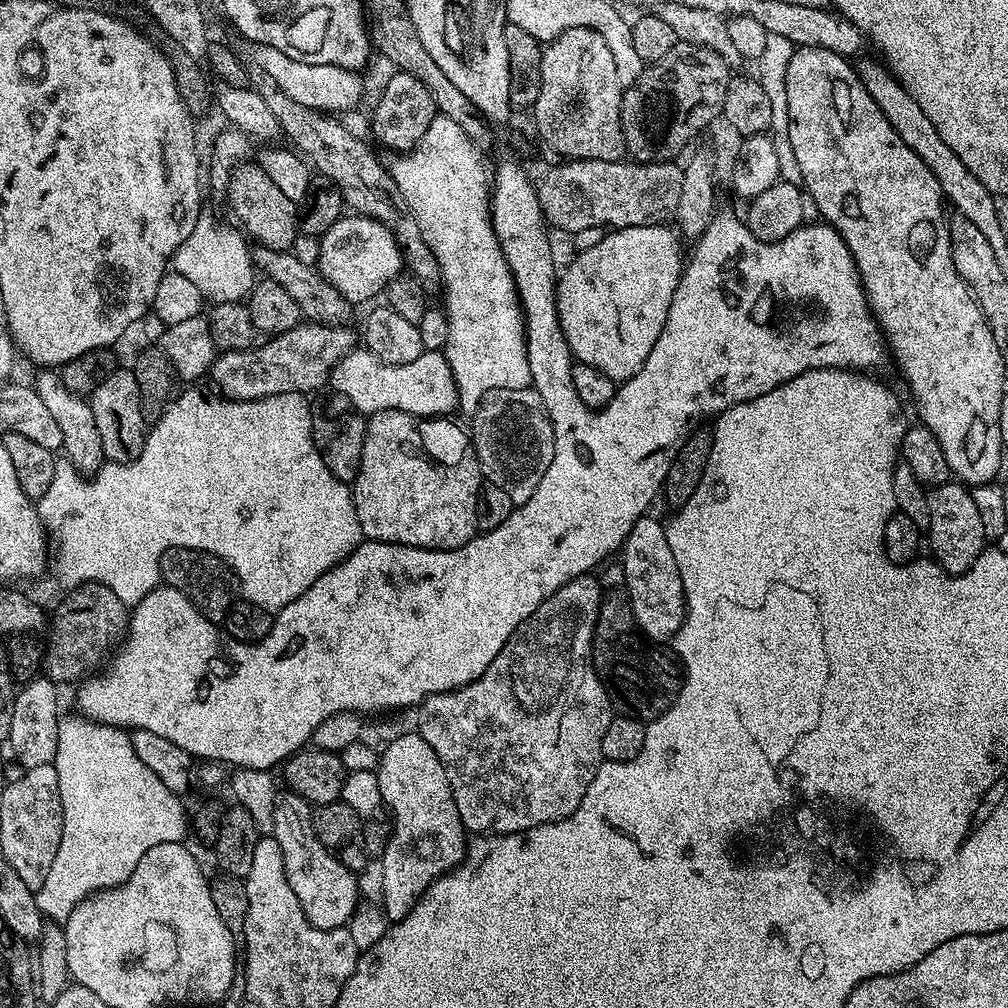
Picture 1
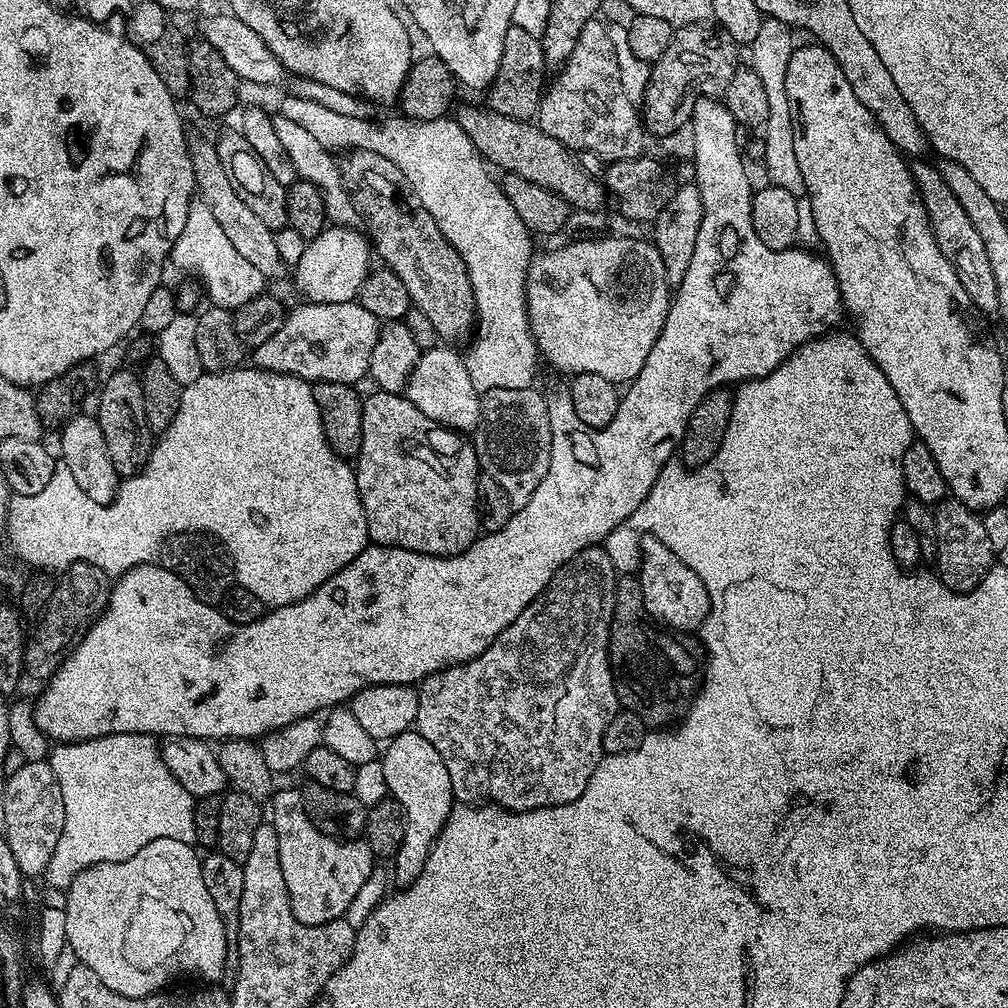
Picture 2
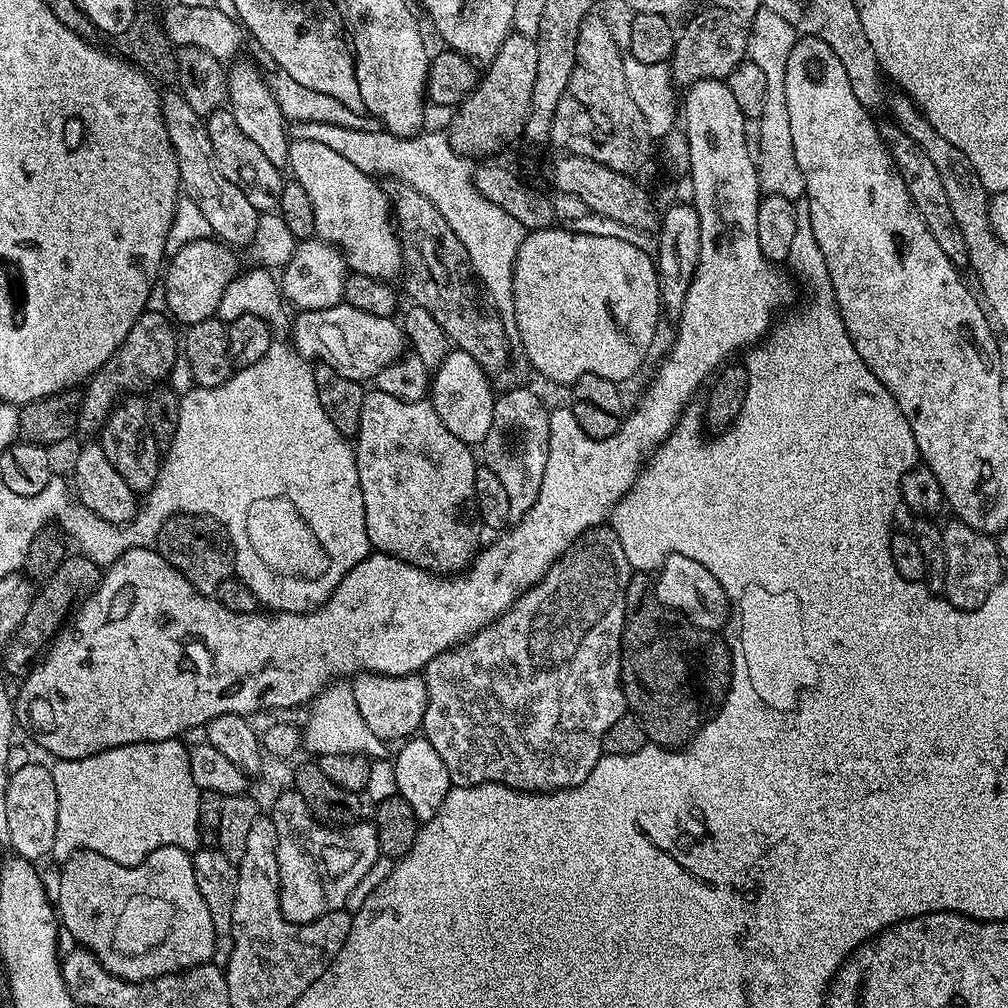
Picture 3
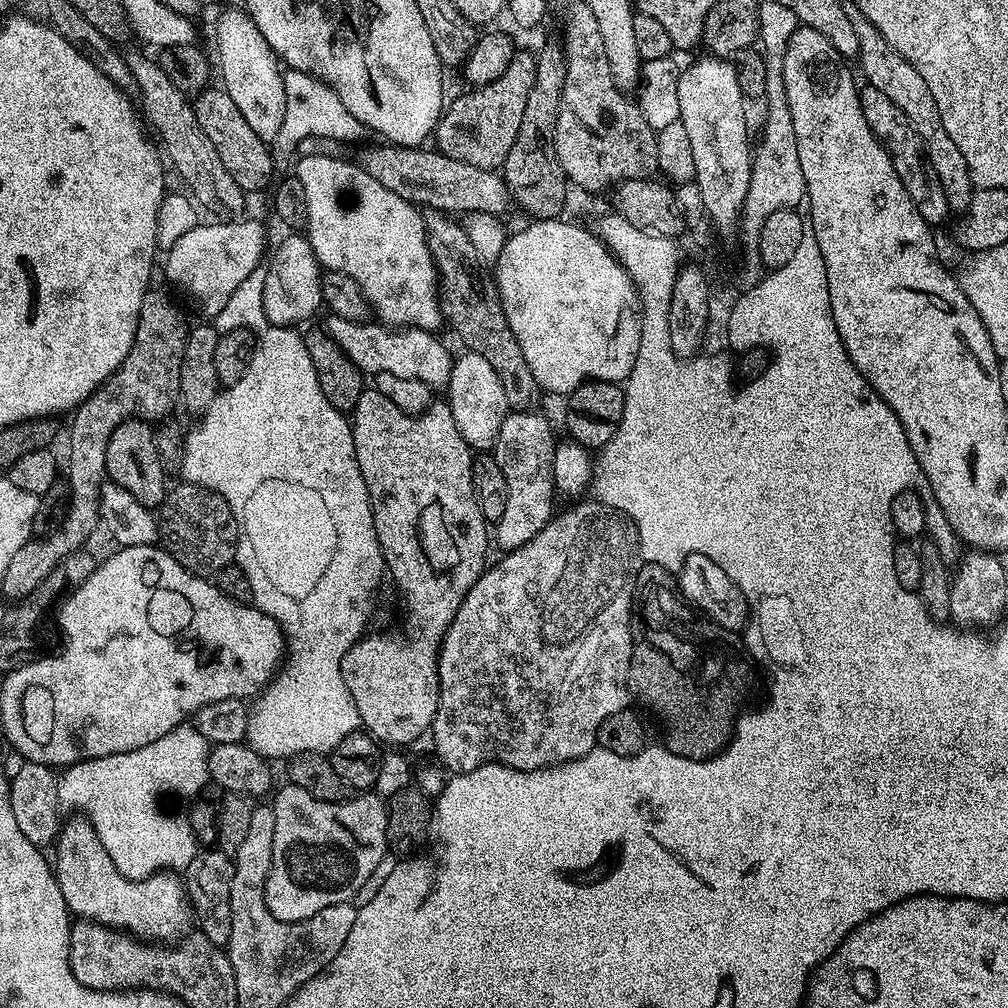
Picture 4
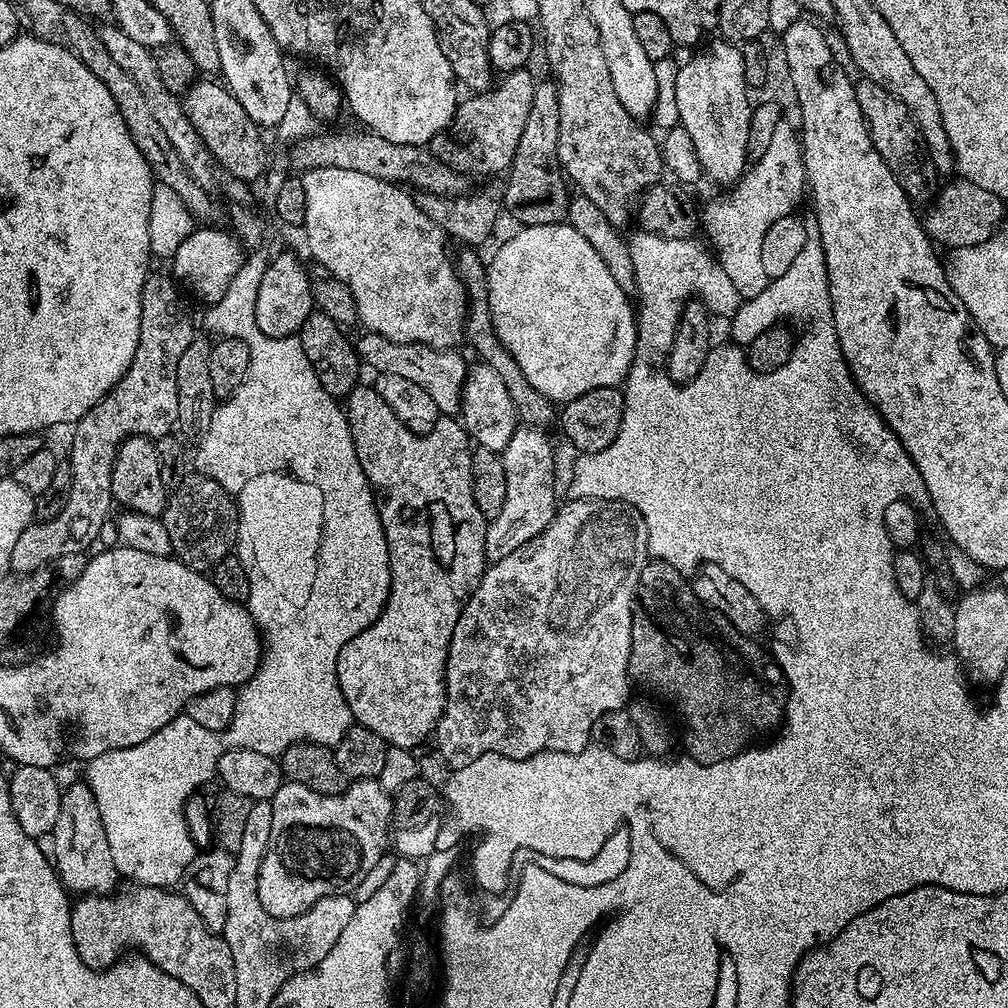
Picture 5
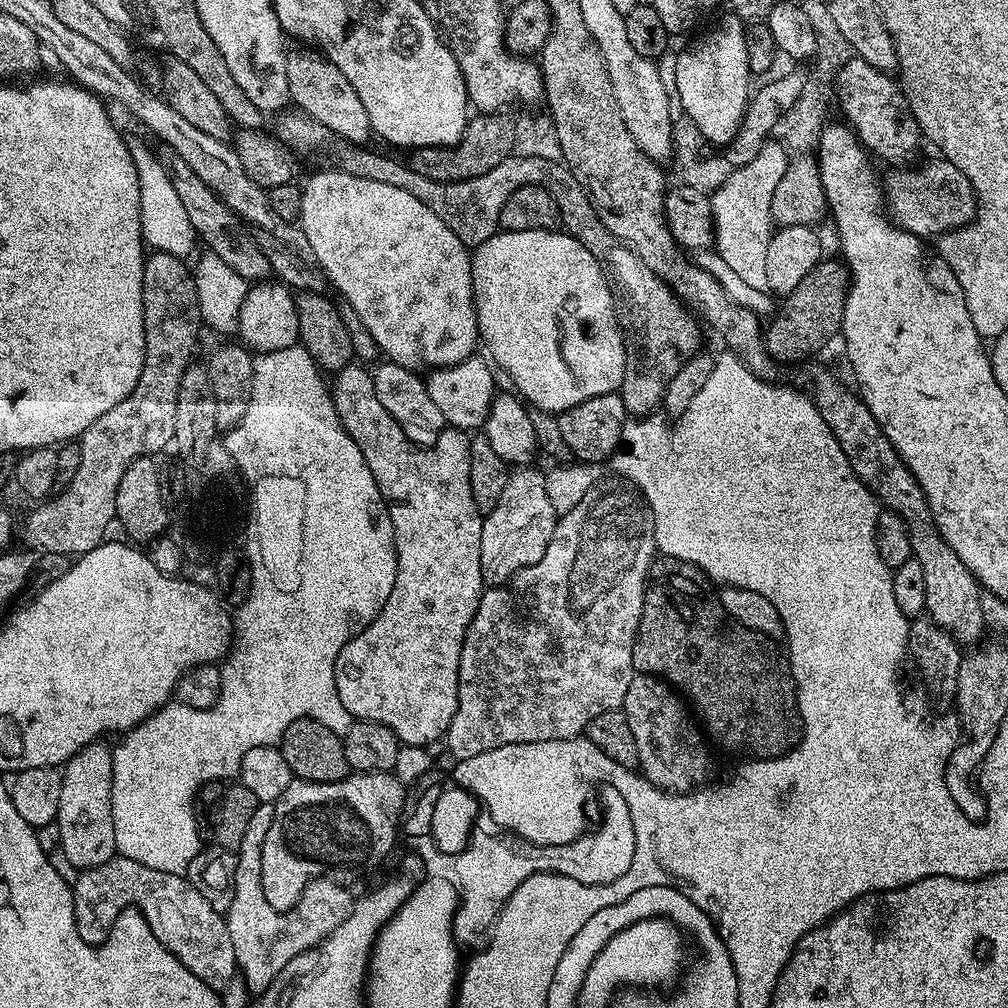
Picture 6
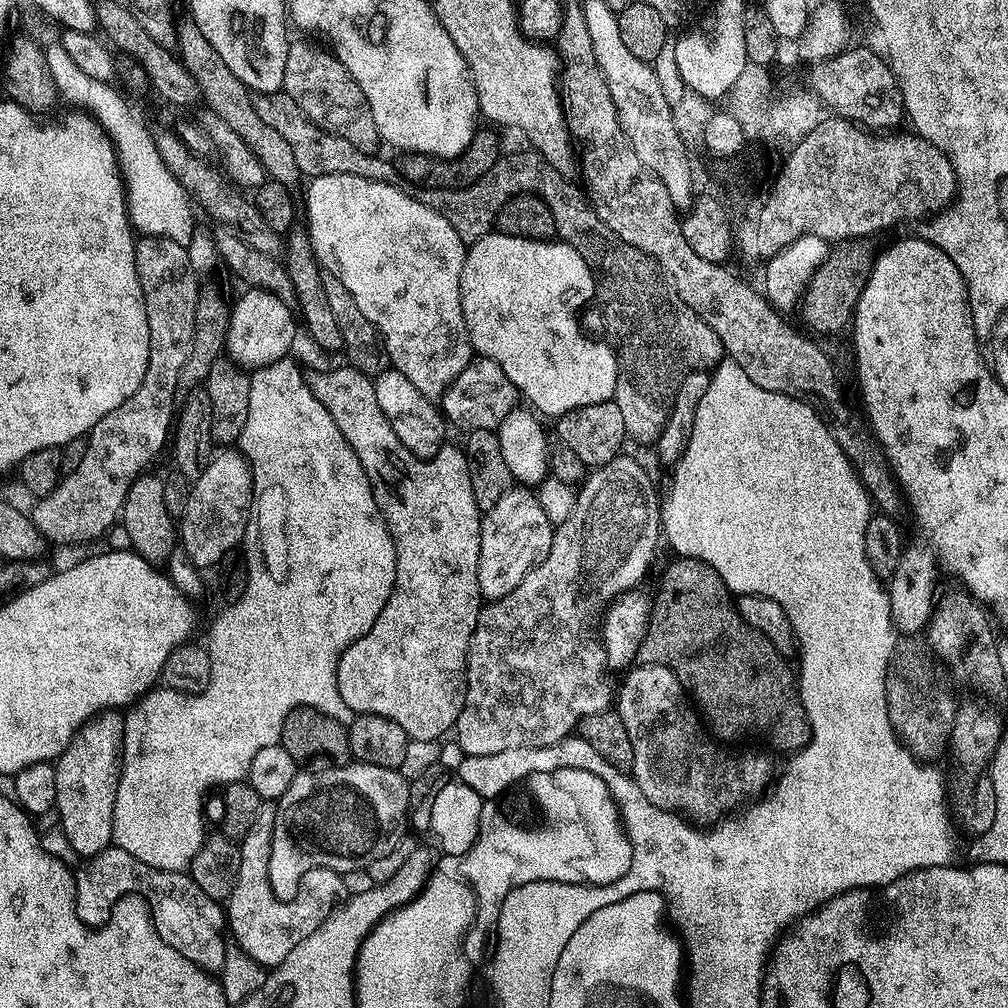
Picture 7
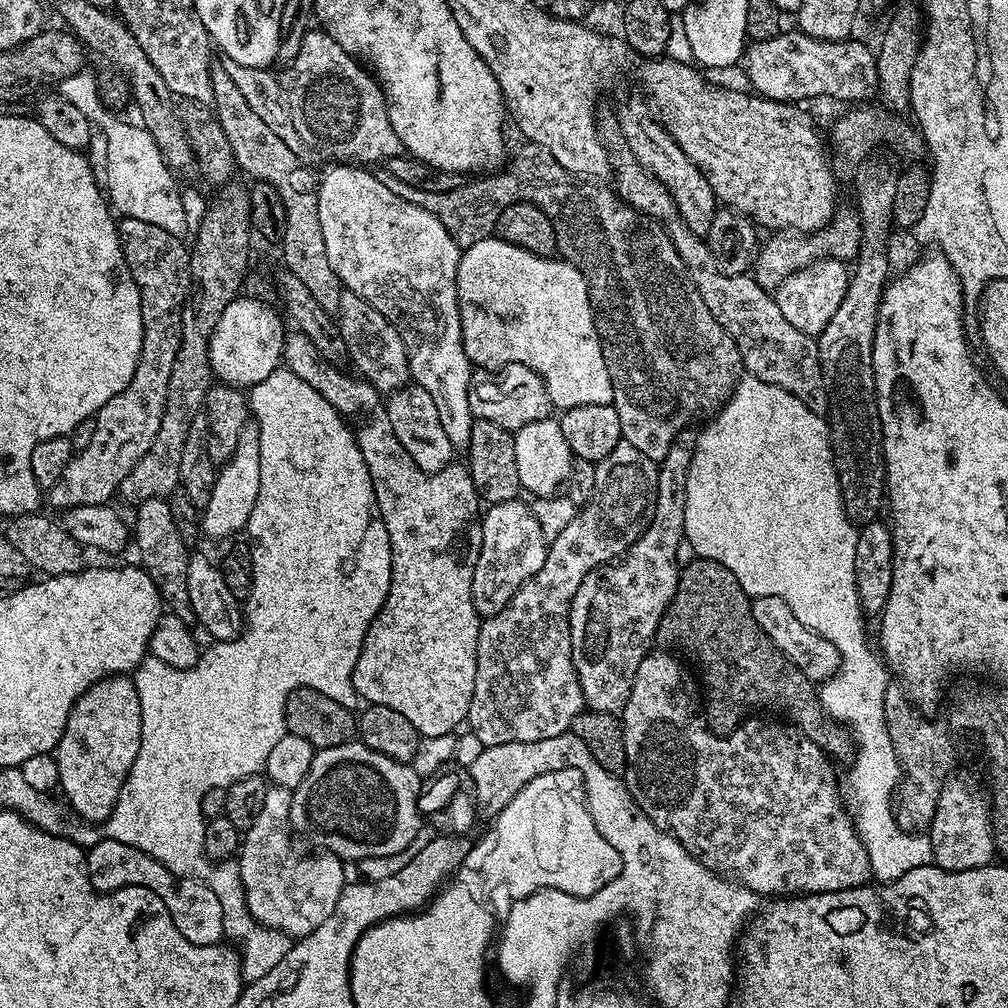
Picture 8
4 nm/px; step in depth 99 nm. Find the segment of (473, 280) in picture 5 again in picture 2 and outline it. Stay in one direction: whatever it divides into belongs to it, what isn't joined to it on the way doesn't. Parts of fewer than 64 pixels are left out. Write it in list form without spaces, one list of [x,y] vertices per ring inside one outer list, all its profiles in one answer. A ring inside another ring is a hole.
[[[361,148],[345,151],[338,160],[340,180],[352,193],[357,213],[368,223],[374,252],[406,286],[412,307],[422,310],[434,326],[437,337],[444,342],[467,341],[476,323],[476,303],[462,258],[438,230],[438,222],[416,199],[404,172],[381,155]]]

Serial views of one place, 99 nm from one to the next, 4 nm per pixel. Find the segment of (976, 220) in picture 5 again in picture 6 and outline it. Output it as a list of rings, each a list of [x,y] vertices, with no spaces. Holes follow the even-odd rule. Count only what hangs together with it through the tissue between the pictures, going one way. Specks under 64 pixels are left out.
[[[935,159],[921,168],[889,171],[892,173],[888,180],[886,176],[886,208],[891,219],[900,228],[921,238],[939,238],[944,232],[965,228],[975,221],[978,207],[970,178],[966,178],[966,174],[962,174],[962,170],[949,160]]]

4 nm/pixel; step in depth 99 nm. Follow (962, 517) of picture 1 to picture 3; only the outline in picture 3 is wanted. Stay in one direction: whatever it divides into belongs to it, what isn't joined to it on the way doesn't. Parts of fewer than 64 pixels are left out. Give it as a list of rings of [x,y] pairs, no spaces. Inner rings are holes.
[[[952,518],[941,527],[942,546],[946,558],[946,574],[942,581],[942,595],[959,608],[977,608],[996,584],[1001,583],[1004,568],[1000,565],[1002,550],[987,532],[980,532],[966,522]]]

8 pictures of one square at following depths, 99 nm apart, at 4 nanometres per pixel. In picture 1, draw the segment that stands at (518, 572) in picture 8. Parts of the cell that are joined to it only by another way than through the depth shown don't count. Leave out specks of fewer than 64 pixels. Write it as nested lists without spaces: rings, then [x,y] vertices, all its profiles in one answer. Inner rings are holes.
[[[532,387],[522,390],[490,390],[471,413],[472,449],[476,452],[476,461],[480,464],[481,477],[494,486],[502,486],[506,494],[510,494],[513,505],[525,504],[538,490],[538,482],[542,482],[542,474],[550,470],[550,458],[554,458],[554,430],[550,418],[546,414],[546,406],[542,406],[542,398]]]

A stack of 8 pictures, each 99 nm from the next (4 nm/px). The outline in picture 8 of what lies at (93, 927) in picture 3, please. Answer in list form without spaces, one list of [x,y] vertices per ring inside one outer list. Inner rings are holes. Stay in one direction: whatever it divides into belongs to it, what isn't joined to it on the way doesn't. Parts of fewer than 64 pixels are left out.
[[[124,674],[105,676],[103,680],[89,686],[86,694],[82,694],[74,702],[70,710],[70,718],[66,722],[66,730],[58,742],[54,755],[58,762],[59,791],[64,791],[63,799],[81,820],[87,820],[89,824],[94,825],[107,820],[130,774],[130,766],[134,766],[134,758],[138,758],[141,742],[142,706],[135,679]]]

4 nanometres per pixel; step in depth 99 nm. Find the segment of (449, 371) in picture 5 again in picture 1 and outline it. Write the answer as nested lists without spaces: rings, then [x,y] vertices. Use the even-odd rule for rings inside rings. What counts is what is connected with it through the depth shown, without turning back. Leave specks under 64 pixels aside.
[[[301,322],[295,324],[290,330],[282,334],[265,339],[248,350],[234,350],[233,352],[221,351],[212,361],[210,380],[216,383],[215,391],[221,397],[229,400],[261,400],[274,394],[286,394],[287,392],[299,392],[309,394],[315,388],[329,383],[332,370],[336,363],[357,347],[358,336],[351,332],[351,327],[338,324],[315,324],[313,322]]]

